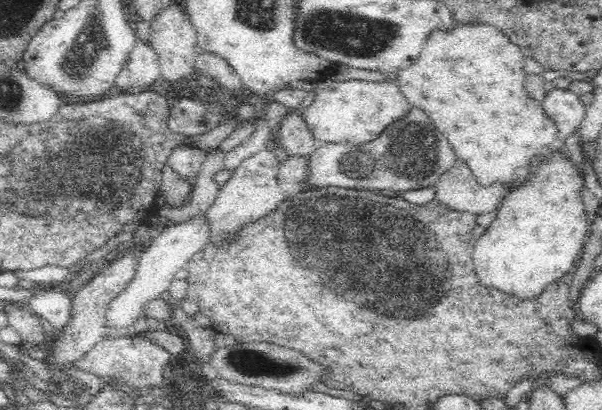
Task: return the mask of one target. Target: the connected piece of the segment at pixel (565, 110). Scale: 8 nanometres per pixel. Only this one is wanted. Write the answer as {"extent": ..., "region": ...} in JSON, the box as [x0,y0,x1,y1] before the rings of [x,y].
{"extent":[541,86,586,143],"region":[[[546,86],[547,93],[542,99],[541,108],[546,117],[556,125],[556,142],[564,143],[568,136],[580,132],[586,106],[580,97],[568,89]]]}

